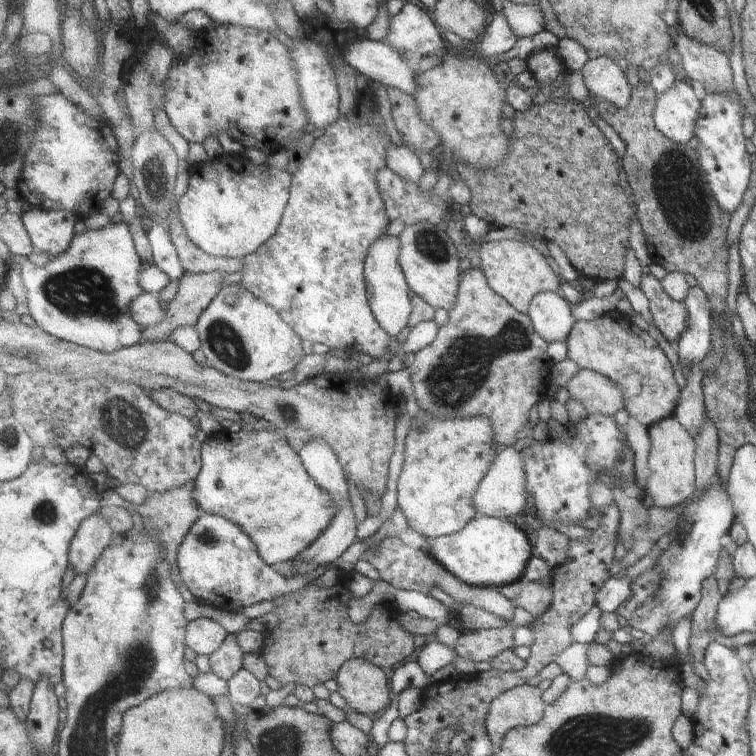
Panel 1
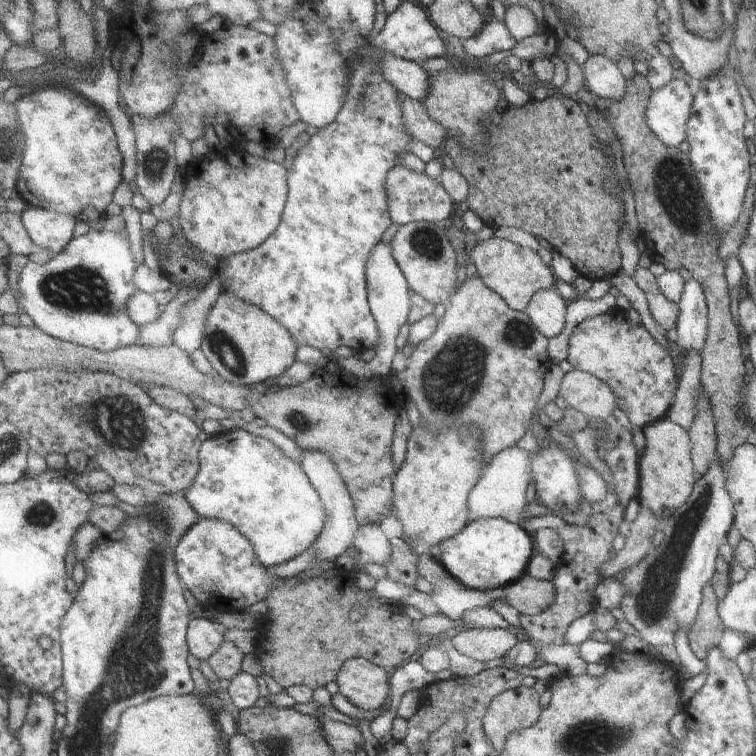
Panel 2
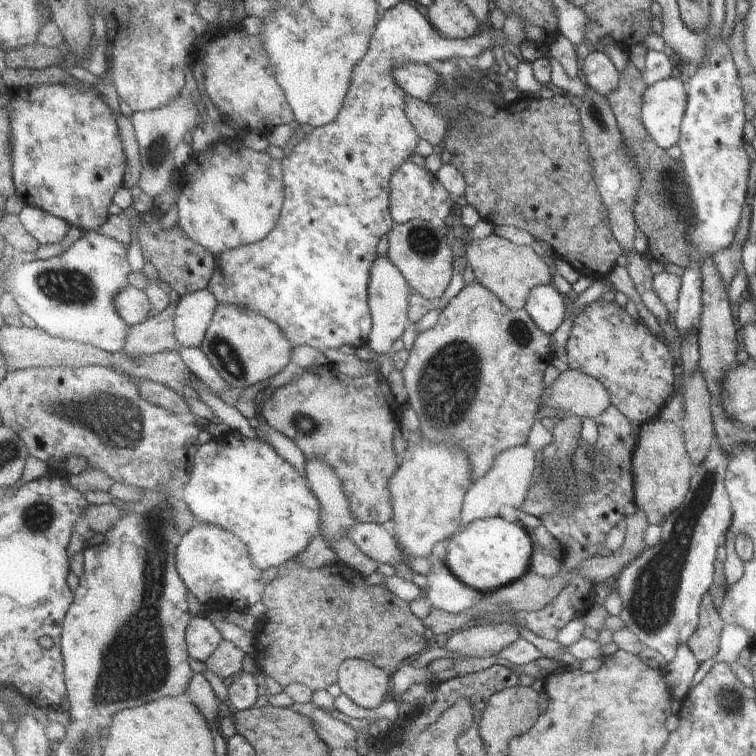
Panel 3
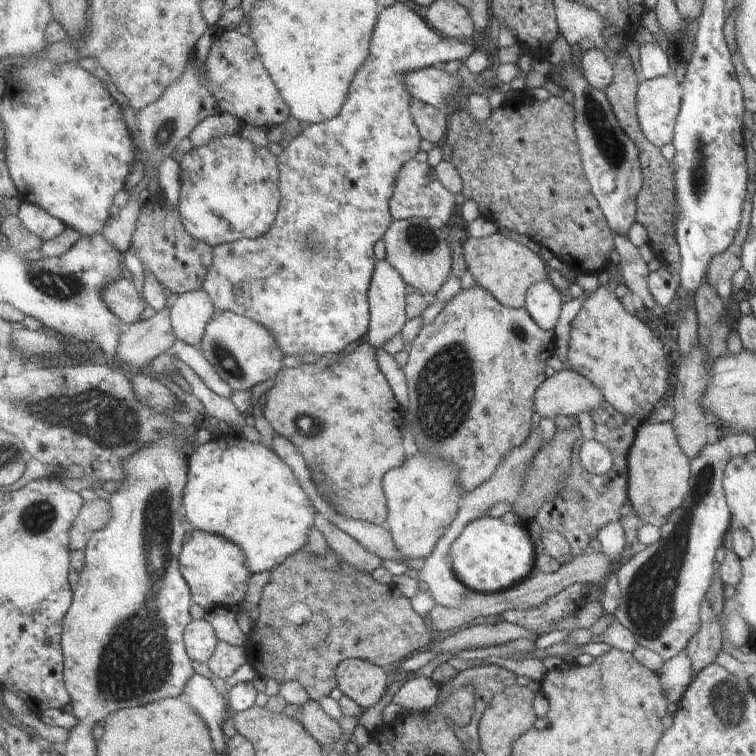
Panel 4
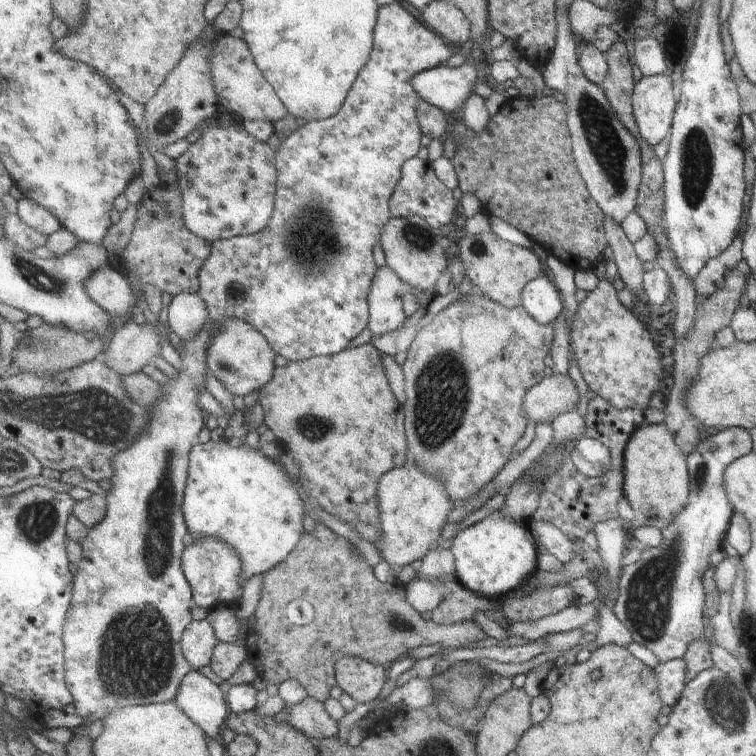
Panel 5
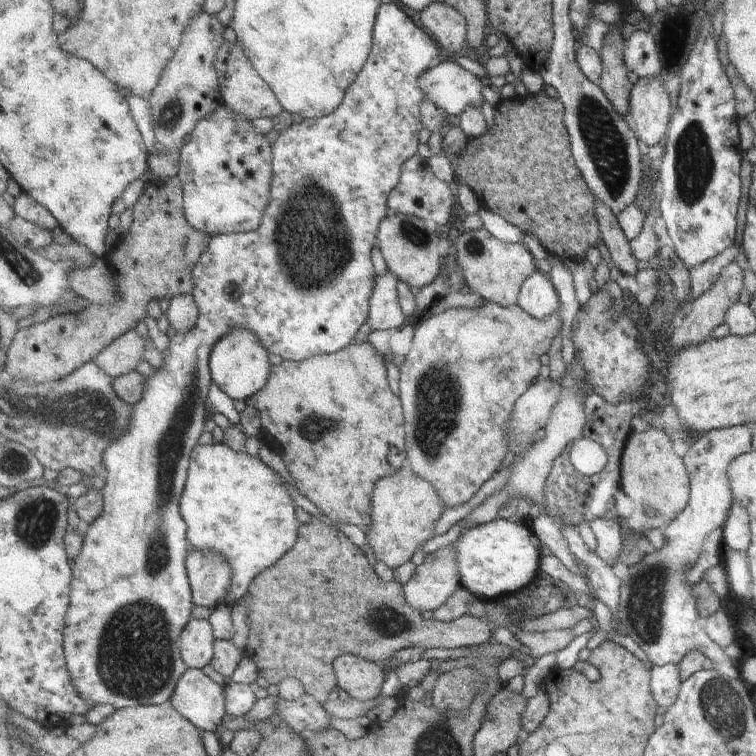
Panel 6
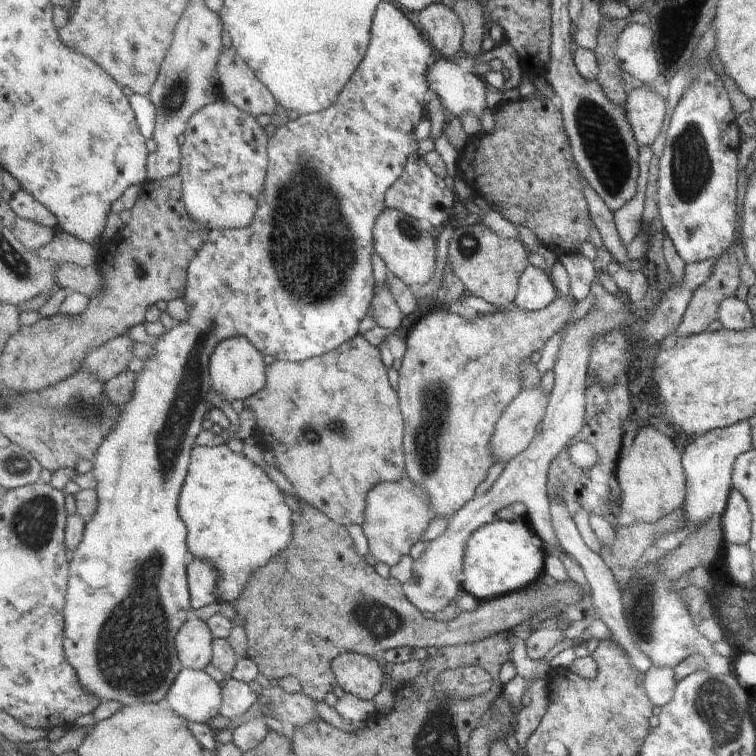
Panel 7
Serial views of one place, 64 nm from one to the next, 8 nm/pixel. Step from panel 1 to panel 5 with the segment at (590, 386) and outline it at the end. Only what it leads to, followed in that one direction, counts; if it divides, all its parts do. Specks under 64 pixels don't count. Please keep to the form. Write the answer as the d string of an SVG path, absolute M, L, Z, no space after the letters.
M553 374L537 383L526 396L524 407L535 424L552 423L562 413L579 406L581 394L569 374Z

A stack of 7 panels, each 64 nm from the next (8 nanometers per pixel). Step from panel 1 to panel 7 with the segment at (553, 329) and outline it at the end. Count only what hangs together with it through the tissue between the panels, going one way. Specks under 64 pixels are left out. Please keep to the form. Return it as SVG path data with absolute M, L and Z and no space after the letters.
M529 265L521 275L516 306L526 311L540 311L550 307L561 296L547 270Z

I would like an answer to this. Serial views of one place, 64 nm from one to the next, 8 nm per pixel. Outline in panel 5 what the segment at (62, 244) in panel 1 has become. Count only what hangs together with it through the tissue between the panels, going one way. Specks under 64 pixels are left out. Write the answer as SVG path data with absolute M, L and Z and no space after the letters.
M25 196L18 201L17 214L23 222L31 225L46 237L63 228L61 221L56 216L53 216L49 209Z

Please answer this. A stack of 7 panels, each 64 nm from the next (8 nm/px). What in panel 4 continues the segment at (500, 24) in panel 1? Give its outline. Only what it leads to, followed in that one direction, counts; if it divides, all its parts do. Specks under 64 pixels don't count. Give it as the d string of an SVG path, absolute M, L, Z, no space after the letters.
M398 2L395 6L383 9L376 24L376 31L372 38L372 51L365 64L357 71L356 78L353 79L352 87L348 92L348 99L341 109L340 115L324 123L315 123L303 130L299 136L295 137L283 150L278 159L280 160L280 210L277 213L276 223L273 228L262 237L256 239L243 239L236 243L222 244L214 248L214 261L209 269L204 282L204 289L217 309L222 311L233 311L239 314L254 318L265 324L267 328L277 337L281 344L282 351L286 355L305 354L305 352L319 354L335 354L343 352L349 344L363 340L370 331L370 302L368 292L372 284L372 278L376 270L375 244L383 239L389 227L393 224L394 218L390 209L390 200L396 190L396 180L404 164L417 156L421 150L420 128L412 115L412 94L409 92L404 81L404 76L412 70L432 67L439 62L451 62L451 60L461 60L465 62L475 51L482 47L487 47L486 35L473 39L462 40L452 39L443 36L436 28L431 28L415 10L409 6Z

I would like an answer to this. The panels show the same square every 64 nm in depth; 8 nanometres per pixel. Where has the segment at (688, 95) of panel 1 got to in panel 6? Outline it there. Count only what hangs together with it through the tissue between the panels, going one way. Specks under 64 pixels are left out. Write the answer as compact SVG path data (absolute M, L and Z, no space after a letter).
M661 77L638 78L631 95L631 122L642 148L656 145L669 122L669 98Z

